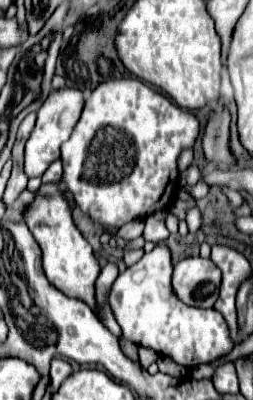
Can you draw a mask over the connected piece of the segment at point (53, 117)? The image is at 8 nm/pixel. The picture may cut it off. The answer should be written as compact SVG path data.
M64 87L56 89L48 95L44 105L38 111L38 121L36 127L26 141L26 161L24 161L24 171L28 177L42 177L42 173L48 169L52 161L60 157L60 145L72 135L72 129L76 127L76 121L80 119L80 113L84 109L84 95L78 89Z

